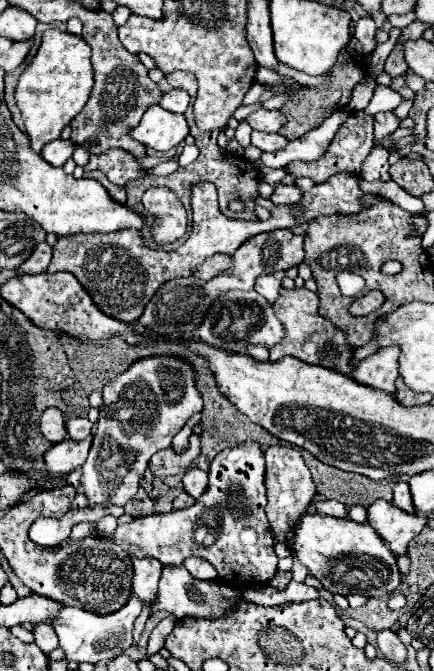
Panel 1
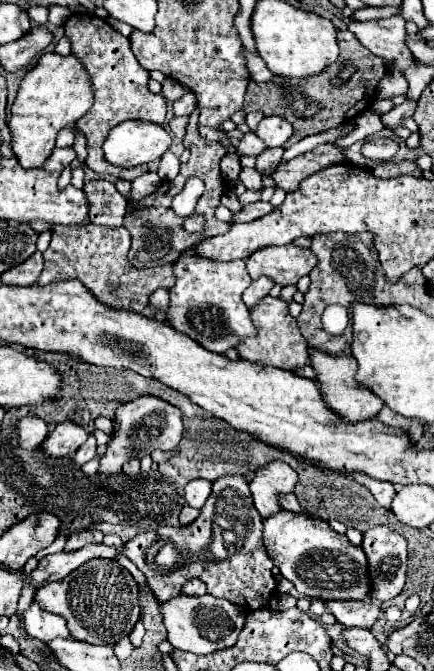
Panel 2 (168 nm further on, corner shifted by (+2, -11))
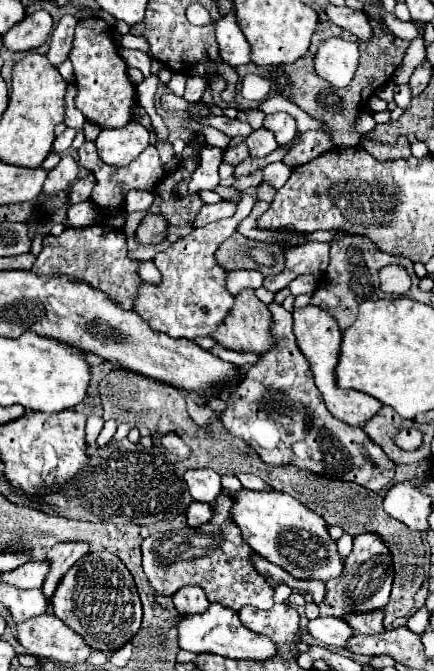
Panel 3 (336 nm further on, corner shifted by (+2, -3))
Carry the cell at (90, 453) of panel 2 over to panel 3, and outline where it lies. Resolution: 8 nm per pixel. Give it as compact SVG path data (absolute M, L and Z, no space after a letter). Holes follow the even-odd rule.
M90 416L88 418L88 422L86 422L86 442L88 442L88 446L96 444L96 438L100 434L102 426L104 426L104 420L100 416Z

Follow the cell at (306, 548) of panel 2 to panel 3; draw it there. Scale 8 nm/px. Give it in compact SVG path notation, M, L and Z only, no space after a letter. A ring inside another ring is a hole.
M240 488L232 492L230 520L240 528L244 542L248 542L254 552L272 564L278 564L294 578L314 578L326 582L342 574L342 558L336 552L336 542L328 536L324 520L286 492L254 492Z

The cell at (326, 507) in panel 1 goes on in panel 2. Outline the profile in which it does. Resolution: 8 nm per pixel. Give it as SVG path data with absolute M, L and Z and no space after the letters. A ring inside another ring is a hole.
M294 494L282 498L282 508L284 508L284 510L290 510L290 512L296 512L296 514L308 514L306 508L302 508L300 500L298 500Z

